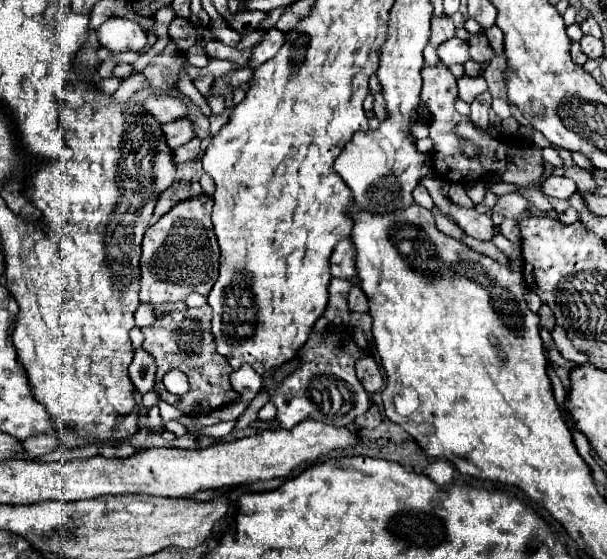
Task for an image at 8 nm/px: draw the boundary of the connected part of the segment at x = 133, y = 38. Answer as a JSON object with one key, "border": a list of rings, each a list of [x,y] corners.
{"border":[[[112,18],[98,28],[98,38],[104,48],[114,54],[122,52],[142,52],[146,46],[146,34],[138,22],[128,22],[124,18]]]}

